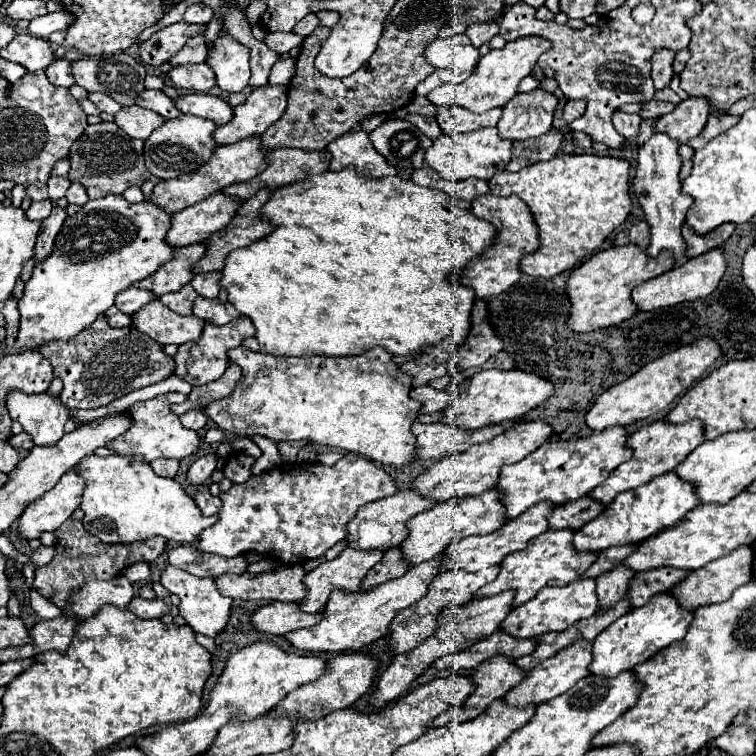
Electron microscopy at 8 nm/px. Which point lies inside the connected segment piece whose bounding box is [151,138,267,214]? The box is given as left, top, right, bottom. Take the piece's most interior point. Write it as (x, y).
(239, 162)

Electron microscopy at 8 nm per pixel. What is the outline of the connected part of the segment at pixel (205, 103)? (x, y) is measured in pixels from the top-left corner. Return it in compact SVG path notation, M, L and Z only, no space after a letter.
M183 94L175 100L175 108L183 114L213 120L217 126L227 124L233 118L233 108L225 100L211 94Z

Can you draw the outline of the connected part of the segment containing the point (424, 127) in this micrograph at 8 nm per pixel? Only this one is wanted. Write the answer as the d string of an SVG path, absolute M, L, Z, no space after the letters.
M407 114L407 120L411 124L415 124L431 140L435 140L435 138L441 136L441 128L439 128L439 124L437 124L435 118L425 118L425 116L419 116L419 114Z

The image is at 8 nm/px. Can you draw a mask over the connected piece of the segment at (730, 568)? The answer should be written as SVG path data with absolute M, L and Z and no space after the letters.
M741 546L727 556L721 556L713 562L707 562L707 566L703 566L701 570L689 572L685 580L681 580L679 584L673 586L671 594L677 598L681 608L695 610L699 606L725 602L735 588L751 582L751 576L753 576L753 550L749 550L749 546Z

